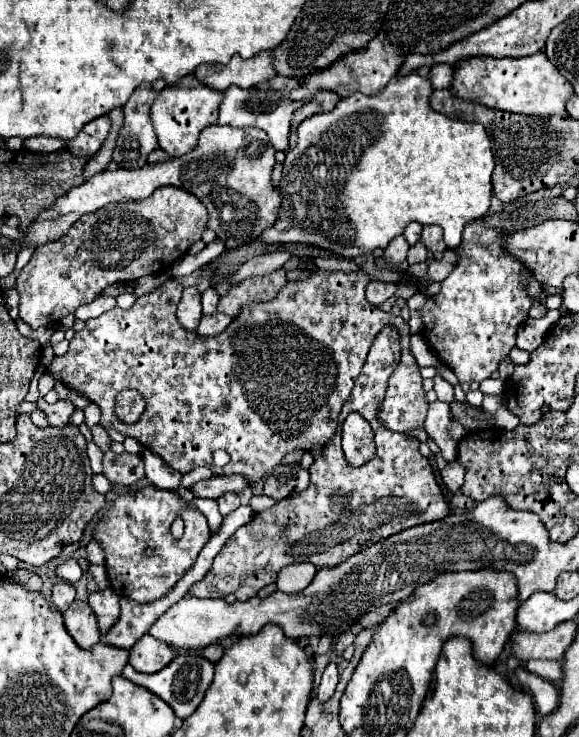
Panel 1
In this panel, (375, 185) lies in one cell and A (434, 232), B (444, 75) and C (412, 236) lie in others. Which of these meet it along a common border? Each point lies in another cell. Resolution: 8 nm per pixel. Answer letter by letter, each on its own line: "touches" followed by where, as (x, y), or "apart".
A: touches (442, 232)
B: touches (430, 83)
C: touches (410, 223)

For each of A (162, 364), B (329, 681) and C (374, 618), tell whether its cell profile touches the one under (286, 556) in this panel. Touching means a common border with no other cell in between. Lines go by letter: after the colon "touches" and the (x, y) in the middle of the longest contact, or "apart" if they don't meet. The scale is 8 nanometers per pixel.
A: touches (386, 389)
B: apart
C: apart

